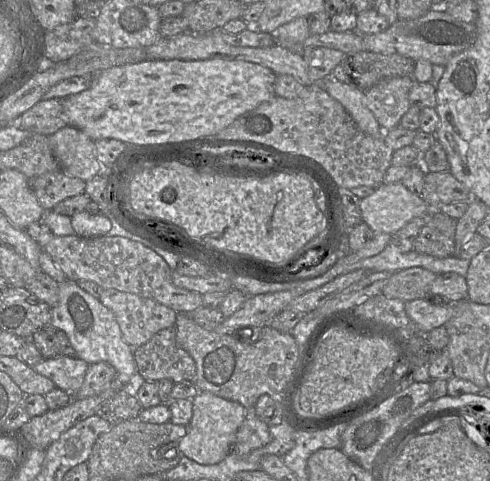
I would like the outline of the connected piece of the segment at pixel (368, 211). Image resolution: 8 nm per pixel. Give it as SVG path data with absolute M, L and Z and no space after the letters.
M401 182L381 184L370 196L360 200L364 221L374 233L393 235L411 220L431 211L425 200Z

